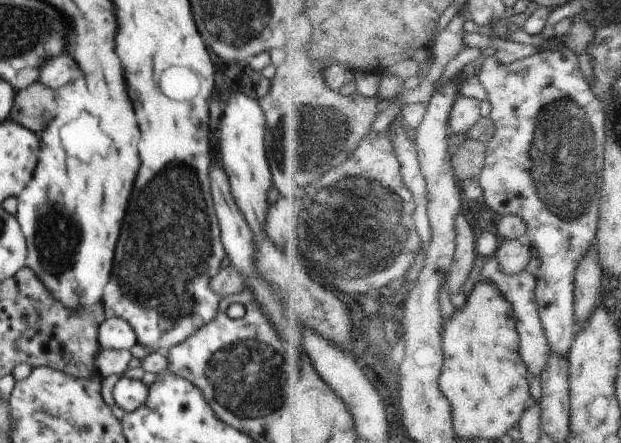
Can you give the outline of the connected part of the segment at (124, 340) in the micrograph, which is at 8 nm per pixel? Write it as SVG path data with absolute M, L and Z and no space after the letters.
M108 315L98 328L98 340L102 349L130 350L138 340L132 326L123 318Z

